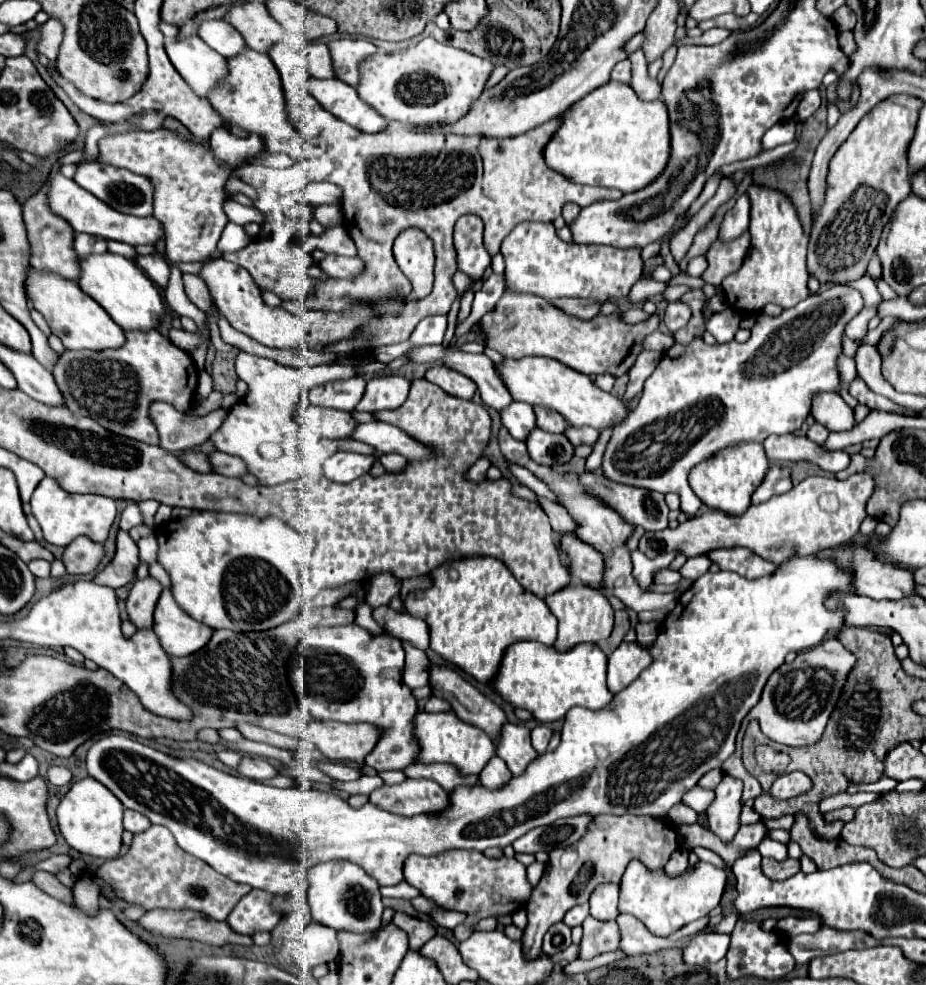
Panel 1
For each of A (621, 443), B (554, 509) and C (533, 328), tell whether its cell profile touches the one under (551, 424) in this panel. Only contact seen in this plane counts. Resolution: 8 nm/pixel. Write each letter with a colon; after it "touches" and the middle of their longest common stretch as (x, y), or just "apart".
A: apart
B: apart
C: apart

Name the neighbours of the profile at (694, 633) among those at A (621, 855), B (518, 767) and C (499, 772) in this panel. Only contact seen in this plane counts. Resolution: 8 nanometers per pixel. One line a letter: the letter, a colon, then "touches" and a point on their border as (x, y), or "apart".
A: touches (630, 814)
B: touches (526, 766)
C: touches (496, 787)

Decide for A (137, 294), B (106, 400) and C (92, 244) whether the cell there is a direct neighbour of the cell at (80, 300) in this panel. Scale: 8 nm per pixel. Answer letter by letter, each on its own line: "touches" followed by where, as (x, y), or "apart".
A: touches (100, 306)
B: touches (100, 349)
C: apart

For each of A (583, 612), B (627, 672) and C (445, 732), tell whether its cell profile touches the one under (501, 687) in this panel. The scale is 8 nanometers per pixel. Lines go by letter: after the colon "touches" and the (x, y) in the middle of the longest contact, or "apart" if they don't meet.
A: touches (573, 646)
B: touches (605, 677)
C: apart

